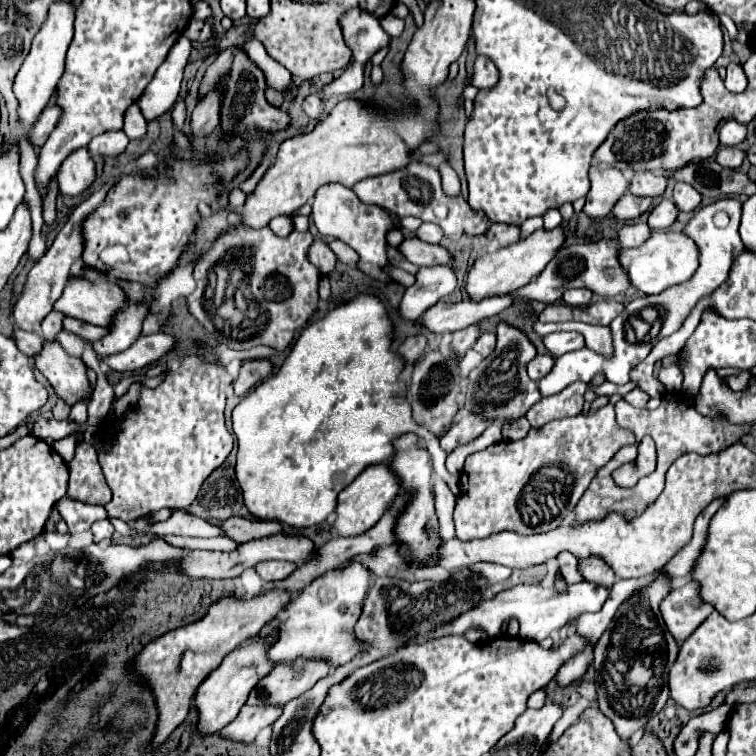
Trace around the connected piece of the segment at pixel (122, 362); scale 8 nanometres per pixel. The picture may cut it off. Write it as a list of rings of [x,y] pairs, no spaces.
[[[157,332],[157,334],[141,336],[131,348],[103,358],[103,362],[107,362],[111,366],[111,370],[117,370],[117,372],[139,372],[139,370],[149,368],[151,364],[159,362],[163,356],[167,356],[175,348],[177,348],[175,336]]]

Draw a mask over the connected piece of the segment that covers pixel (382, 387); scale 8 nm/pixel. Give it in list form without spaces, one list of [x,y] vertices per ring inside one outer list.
[[[357,296],[355,300],[337,306],[333,312],[329,312],[323,320],[311,322],[299,336],[299,340],[295,342],[291,354],[287,356],[287,360],[283,362],[283,366],[277,370],[275,376],[265,378],[257,388],[253,388],[235,408],[233,408],[233,432],[235,432],[235,440],[237,440],[237,466],[235,466],[235,474],[237,474],[237,482],[241,486],[243,492],[243,502],[247,506],[247,510],[253,514],[255,520],[261,522],[283,522],[289,528],[295,530],[303,530],[303,528],[311,528],[315,524],[321,524],[327,520],[327,516],[335,510],[335,502],[337,502],[337,494],[351,484],[365,468],[387,462],[393,456],[393,448],[389,448],[389,444],[393,442],[393,436],[397,436],[397,432],[415,432],[419,437],[424,439],[428,451],[433,455],[433,473],[434,476],[447,483],[454,495],[458,495],[459,477],[448,472],[445,467],[447,453],[443,452],[439,441],[429,432],[428,429],[419,426],[413,418],[411,418],[411,406],[405,400],[405,384],[401,380],[401,370],[405,366],[405,362],[395,354],[389,352],[391,346],[391,322],[387,318],[387,310],[385,306],[373,298],[373,296]]]

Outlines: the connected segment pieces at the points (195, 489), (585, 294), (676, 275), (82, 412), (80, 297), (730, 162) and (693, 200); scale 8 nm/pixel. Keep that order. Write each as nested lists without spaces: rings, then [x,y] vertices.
[[[187,356],[175,372],[169,372],[165,382],[157,388],[143,388],[139,402],[125,412],[123,418],[101,424],[103,438],[113,440],[113,452],[99,456],[105,480],[113,492],[105,510],[109,516],[123,522],[149,516],[161,508],[187,508],[199,494],[205,478],[223,464],[233,448],[233,436],[225,428],[225,394],[221,384],[231,382],[223,366],[215,364],[211,356]]]
[[[571,288],[563,294],[563,300],[569,306],[587,306],[593,298],[593,292],[589,292],[587,288]]]
[[[659,230],[659,232],[653,232],[651,238],[645,244],[641,244],[639,248],[619,252],[619,262],[629,272],[631,284],[637,290],[641,290],[645,294],[657,294],[657,292],[663,292],[665,288],[669,288],[677,282],[685,282],[685,280],[689,280],[689,276],[693,276],[693,272],[697,270],[697,264],[699,264],[699,248],[685,232]]]
[[[84,400],[77,402],[77,404],[71,408],[69,418],[79,425],[84,425],[87,421],[87,407],[88,403]]]
[[[89,274],[87,278],[73,278],[67,282],[63,296],[55,302],[55,310],[63,312],[65,316],[89,322],[89,324],[97,324],[97,326],[105,326],[109,328],[109,324],[113,324],[117,312],[121,312],[123,308],[129,306],[129,298],[125,296],[123,288],[117,286],[117,282],[113,280],[101,280],[97,274]]]
[[[733,146],[733,148],[719,148],[719,152],[717,152],[717,162],[721,164],[721,166],[725,166],[725,168],[739,168],[741,166],[741,162],[745,160],[745,152],[743,150],[739,150],[737,146]]]
[[[677,182],[673,190],[673,200],[681,212],[693,212],[701,204],[701,194],[685,182]]]

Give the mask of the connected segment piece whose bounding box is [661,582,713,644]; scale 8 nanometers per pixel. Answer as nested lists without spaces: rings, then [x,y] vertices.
[[[687,582],[681,588],[675,588],[661,602],[661,614],[667,624],[667,630],[673,634],[673,638],[679,644],[685,638],[689,638],[711,612],[713,612],[713,606],[697,598],[697,584],[693,582]]]

